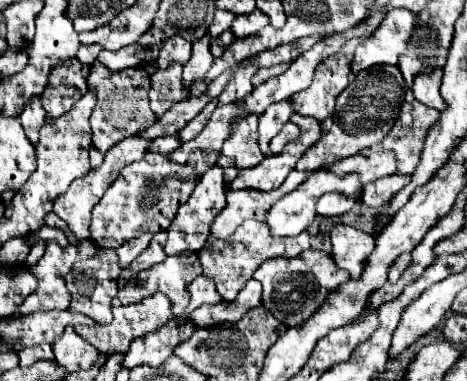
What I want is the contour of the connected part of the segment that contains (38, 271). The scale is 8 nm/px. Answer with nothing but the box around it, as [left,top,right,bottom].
[19,241,97,313]

